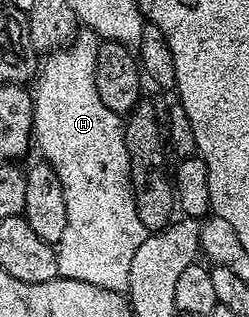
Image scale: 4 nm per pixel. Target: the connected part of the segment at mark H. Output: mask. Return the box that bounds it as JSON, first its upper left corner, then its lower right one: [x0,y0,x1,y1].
[32,31,148,294]

